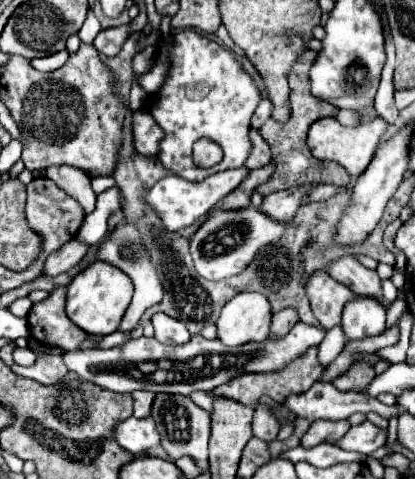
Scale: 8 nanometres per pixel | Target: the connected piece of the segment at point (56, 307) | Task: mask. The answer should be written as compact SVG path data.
M56 288L44 302L34 304L28 312L30 336L40 344L60 346L64 350L76 350L86 338L86 332L80 332L64 312L66 288Z

